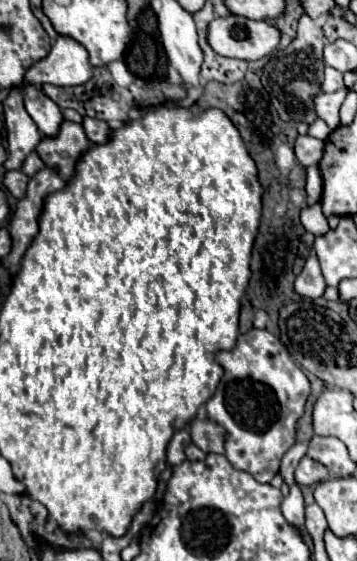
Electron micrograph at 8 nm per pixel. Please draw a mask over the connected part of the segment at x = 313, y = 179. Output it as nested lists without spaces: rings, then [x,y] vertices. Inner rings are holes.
[[[318,166],[308,168],[308,180],[306,180],[306,194],[308,194],[308,204],[314,204],[322,196],[322,176]]]

